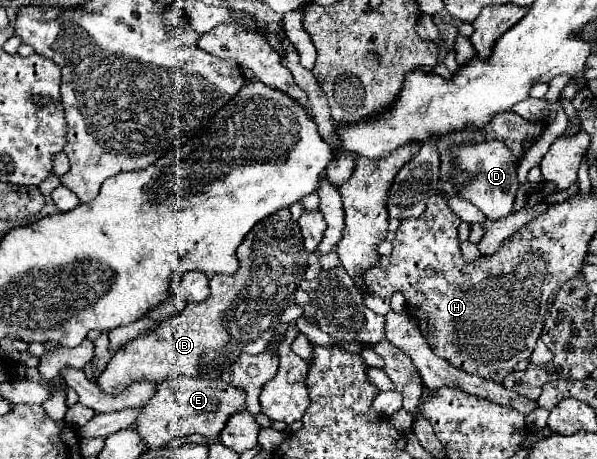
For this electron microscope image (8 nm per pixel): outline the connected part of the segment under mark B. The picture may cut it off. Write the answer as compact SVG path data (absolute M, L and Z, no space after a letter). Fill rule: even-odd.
M289 210L267 216L257 230L259 236L247 234L239 246L239 270L233 276L215 274L209 282L211 294L201 304L187 308L161 322L149 336L131 340L115 352L103 370L103 392L117 396L133 382L163 382L175 376L219 378L221 368L229 368L241 352L263 352L271 342L281 314L293 304L295 290L307 268L307 252L299 224L289 218Z

